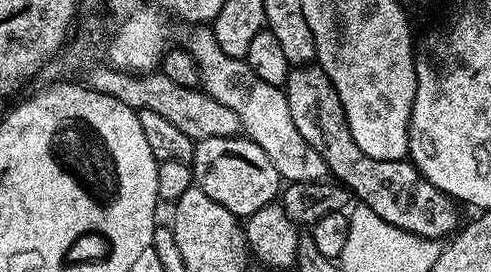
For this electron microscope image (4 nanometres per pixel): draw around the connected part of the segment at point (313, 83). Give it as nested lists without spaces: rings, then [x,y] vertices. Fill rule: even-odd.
[[[317,66],[291,67],[284,91],[288,102],[288,111],[292,114],[292,122],[296,122],[296,130],[300,130],[300,138],[304,138],[304,142],[308,146],[312,146],[312,150],[316,150],[316,154],[320,154],[320,158],[324,158],[327,173],[342,187],[350,189],[361,203],[367,204],[375,214],[384,218],[384,222],[405,232],[410,232],[414,236],[423,236],[426,240],[441,241],[442,236],[450,238],[459,231],[459,205],[429,184],[418,173],[418,167],[410,163],[409,159],[384,162],[376,158],[368,158],[368,154],[364,154],[364,150],[360,150],[360,146],[356,146],[356,142],[348,130],[344,106],[325,70]]]

